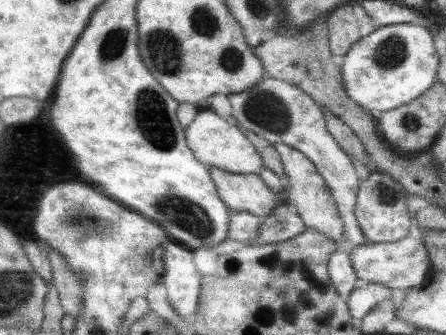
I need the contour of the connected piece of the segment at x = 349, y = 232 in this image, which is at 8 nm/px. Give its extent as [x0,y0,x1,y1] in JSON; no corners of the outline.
[229,77,368,245]

